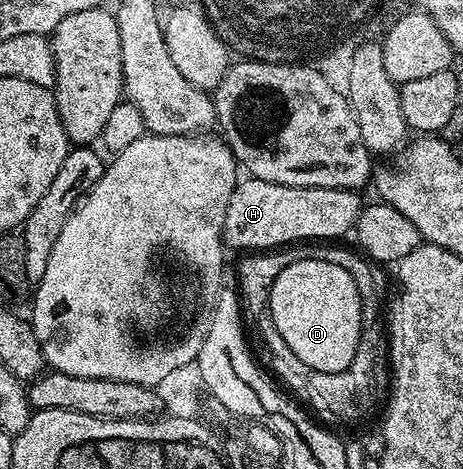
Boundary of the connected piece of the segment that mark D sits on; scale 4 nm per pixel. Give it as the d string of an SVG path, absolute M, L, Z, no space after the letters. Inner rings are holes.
M315 259L291 263L269 289L267 305L275 328L303 364L319 372L343 372L355 359L361 334L359 282L339 264Z

